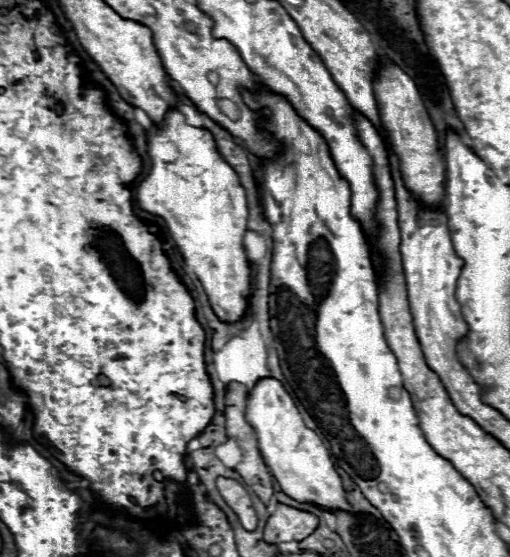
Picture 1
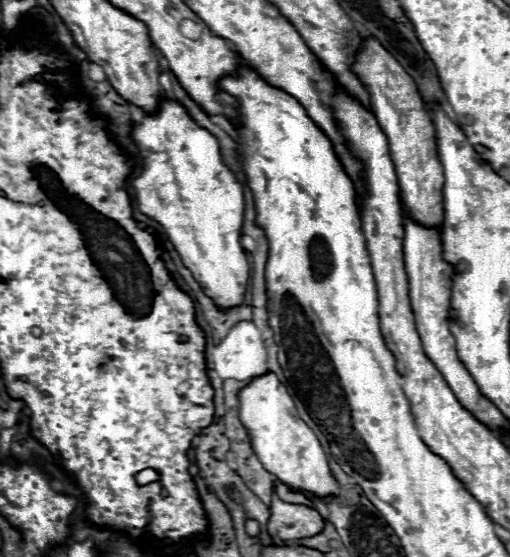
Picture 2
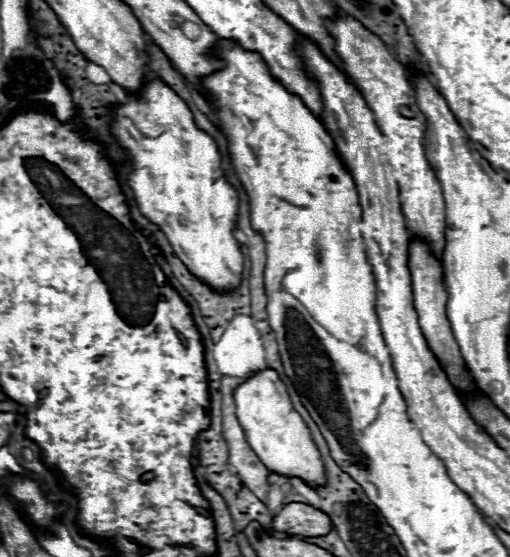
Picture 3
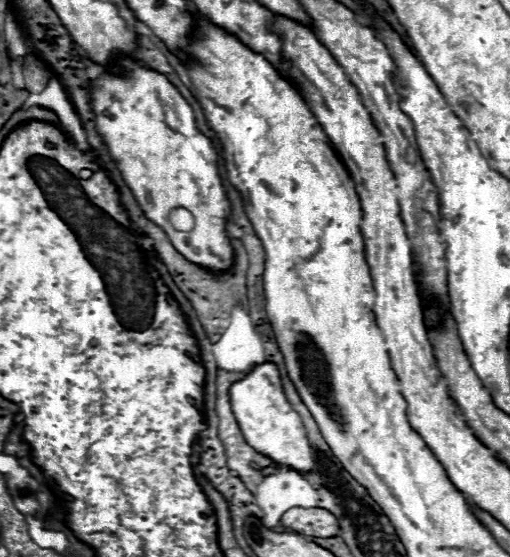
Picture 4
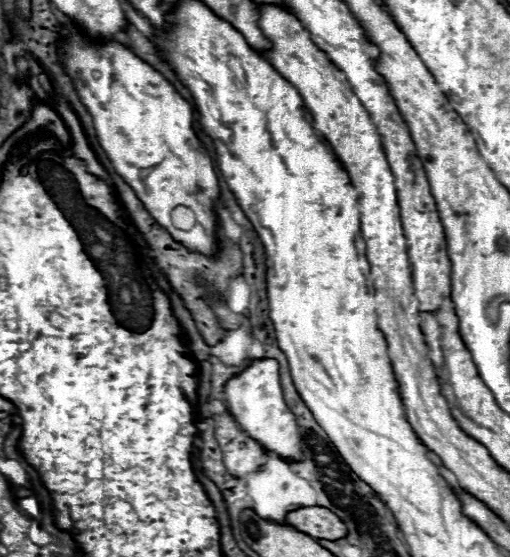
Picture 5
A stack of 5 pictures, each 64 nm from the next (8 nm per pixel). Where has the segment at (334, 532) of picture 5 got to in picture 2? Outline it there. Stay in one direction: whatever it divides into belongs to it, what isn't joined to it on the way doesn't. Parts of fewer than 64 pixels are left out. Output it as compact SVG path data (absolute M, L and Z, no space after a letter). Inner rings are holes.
M274 496L270 510L272 516L266 526L270 538L280 538L280 540L310 538L312 534L318 534L324 528L322 516L308 506L286 504Z

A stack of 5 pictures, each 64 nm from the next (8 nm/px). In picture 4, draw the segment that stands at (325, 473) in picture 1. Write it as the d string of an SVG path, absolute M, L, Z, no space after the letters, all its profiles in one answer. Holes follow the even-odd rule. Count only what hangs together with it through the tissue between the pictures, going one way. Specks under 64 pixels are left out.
M266 362L264 366L256 366L244 380L234 382L230 386L230 402L238 426L246 438L246 442L274 464L286 466L296 472L310 472L316 468L314 450L308 442L302 418L292 410L290 402L286 400L280 372L276 364Z

